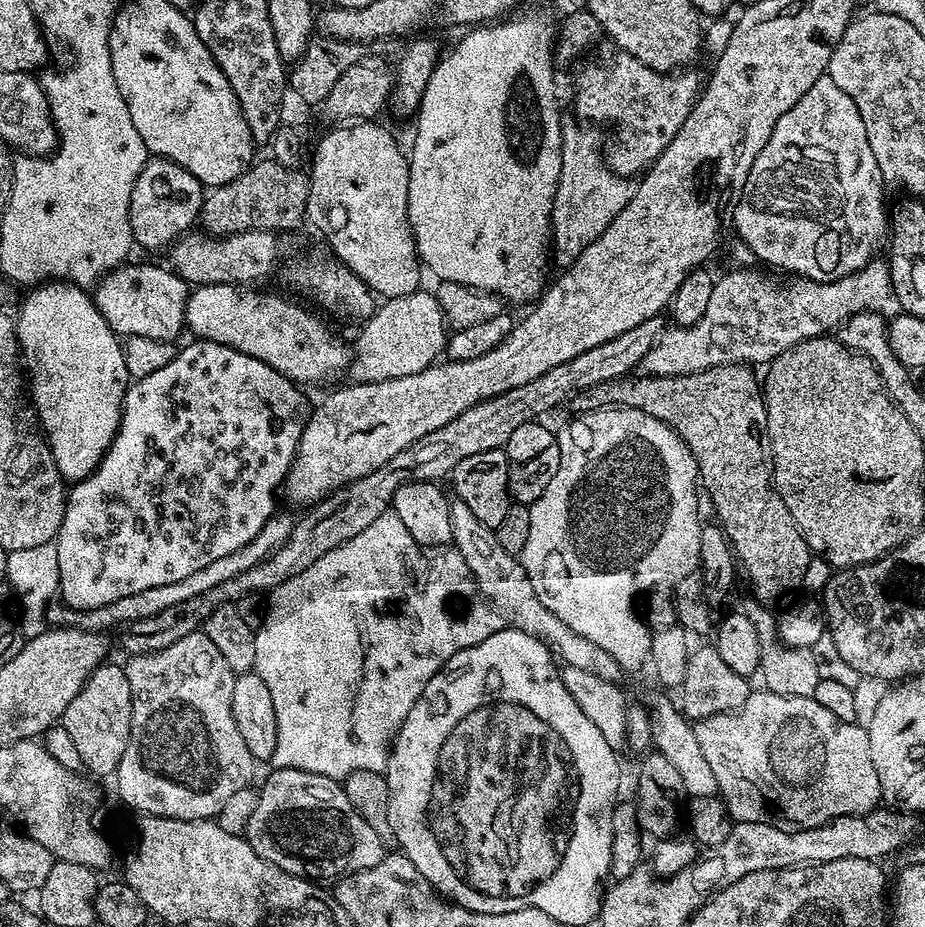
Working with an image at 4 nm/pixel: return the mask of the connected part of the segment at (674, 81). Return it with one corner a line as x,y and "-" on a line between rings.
616,50
613,56
605,60
592,60
584,64
576,72
576,93
572,96
572,108
581,116
579,119
593,120
596,124
609,124
612,127
612,145
606,148
606,163
617,176
636,178
652,167
670,146
674,134
686,122
690,110
696,105
696,100
702,91
702,76
692,70
677,70
674,72
659,72
634,58
630,54

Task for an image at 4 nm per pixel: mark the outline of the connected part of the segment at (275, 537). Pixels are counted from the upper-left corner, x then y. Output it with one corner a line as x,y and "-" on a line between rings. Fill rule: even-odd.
273,515
272,519
266,522
266,526
262,526
260,533
246,546
242,546
234,554
226,554
226,558
218,558
210,562
202,570
194,570
194,574
182,578
182,582
170,582
166,586
150,586
150,590
138,590
138,594
126,594
126,598
118,598
118,602
110,602
106,606
89,612
76,612
63,602
53,602
49,604
46,613
47,623
52,626
68,625
76,629
87,630
108,630
111,624
127,626
138,618
150,618
150,614
158,614
174,606
174,602
186,602
186,598
194,598
198,594
203,594
205,590
210,590
210,586
218,586
218,582
230,582
230,578
234,578
242,570
250,570
250,566
262,562
276,548
284,545
294,520
293,517
280,515

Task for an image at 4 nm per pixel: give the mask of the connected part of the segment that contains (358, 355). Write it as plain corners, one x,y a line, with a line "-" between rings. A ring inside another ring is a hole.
424,291
387,297
368,317
361,327
365,328
356,336
356,349
351,349
350,363
346,368
353,381
373,384
406,378
437,363
439,356
436,355
445,351
450,329
435,295

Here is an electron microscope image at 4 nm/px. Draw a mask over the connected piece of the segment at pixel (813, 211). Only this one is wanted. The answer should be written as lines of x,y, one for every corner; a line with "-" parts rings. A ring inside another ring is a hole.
822,75
782,118
774,126
774,134
770,134
770,142
762,146
758,158
754,158
754,166
750,166
750,174
746,178
746,186
740,192
740,199
735,201
730,212
730,220
736,223
736,232
739,239
749,248
753,257
764,264
773,264
776,268
782,268
784,273
791,274
796,278
813,280
814,282
830,282
831,280
841,280
843,276
854,274
862,270
866,265
871,264
877,255
876,247
880,244
880,239
886,236
886,204
884,208
884,191
886,185
882,174
878,170
878,158
874,158
874,150
870,150
870,142
866,138
866,126
862,126
862,114
858,114
858,106
854,106
854,98
846,94
834,82
834,78

